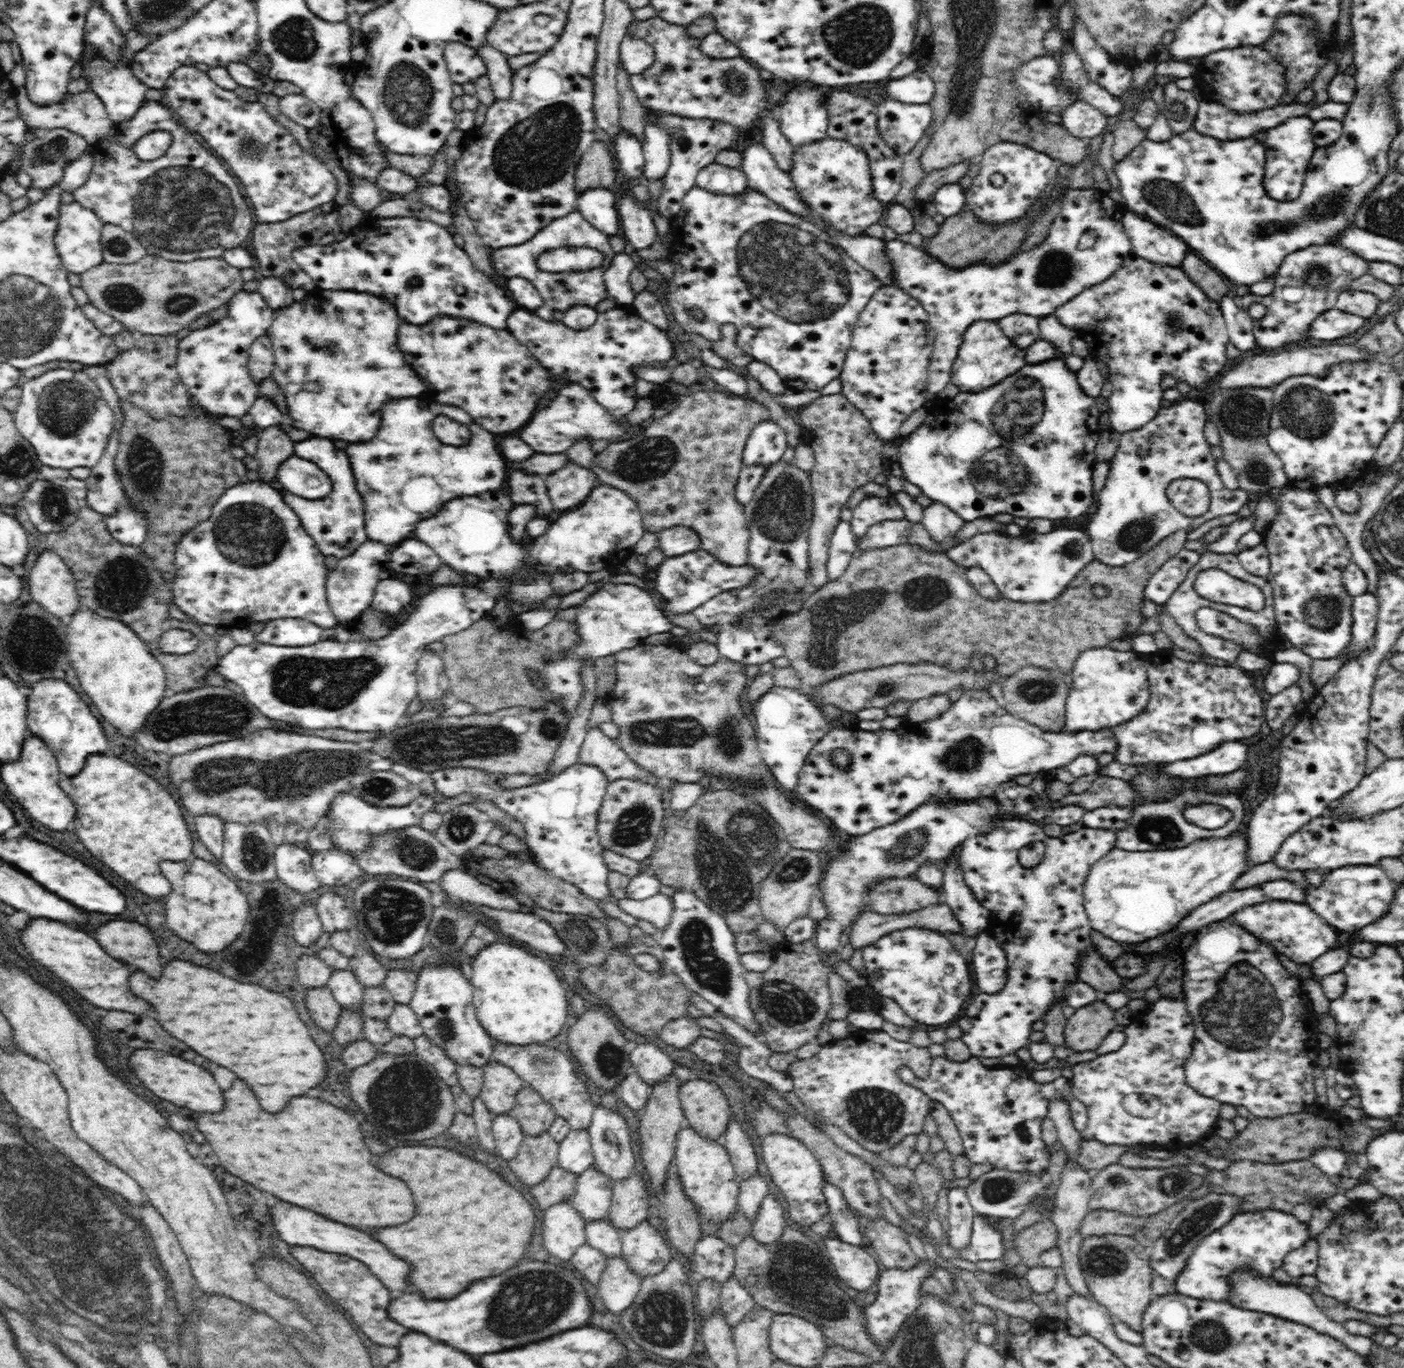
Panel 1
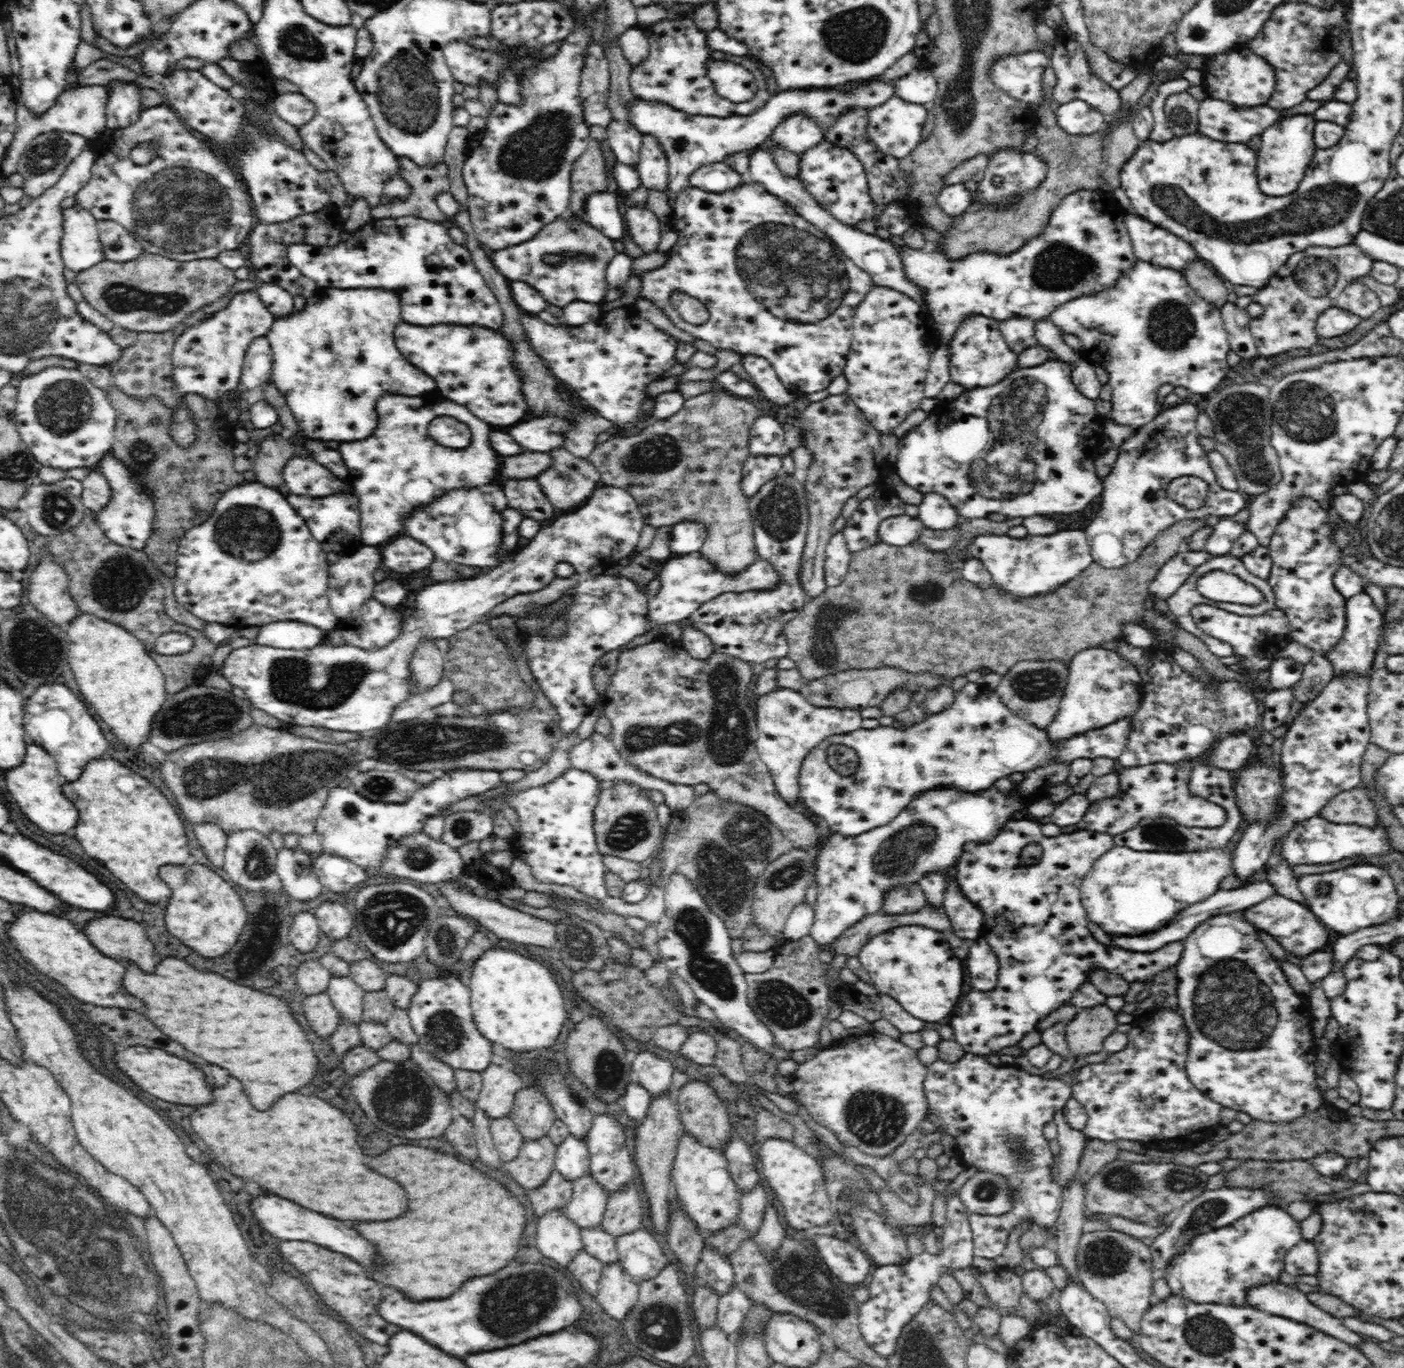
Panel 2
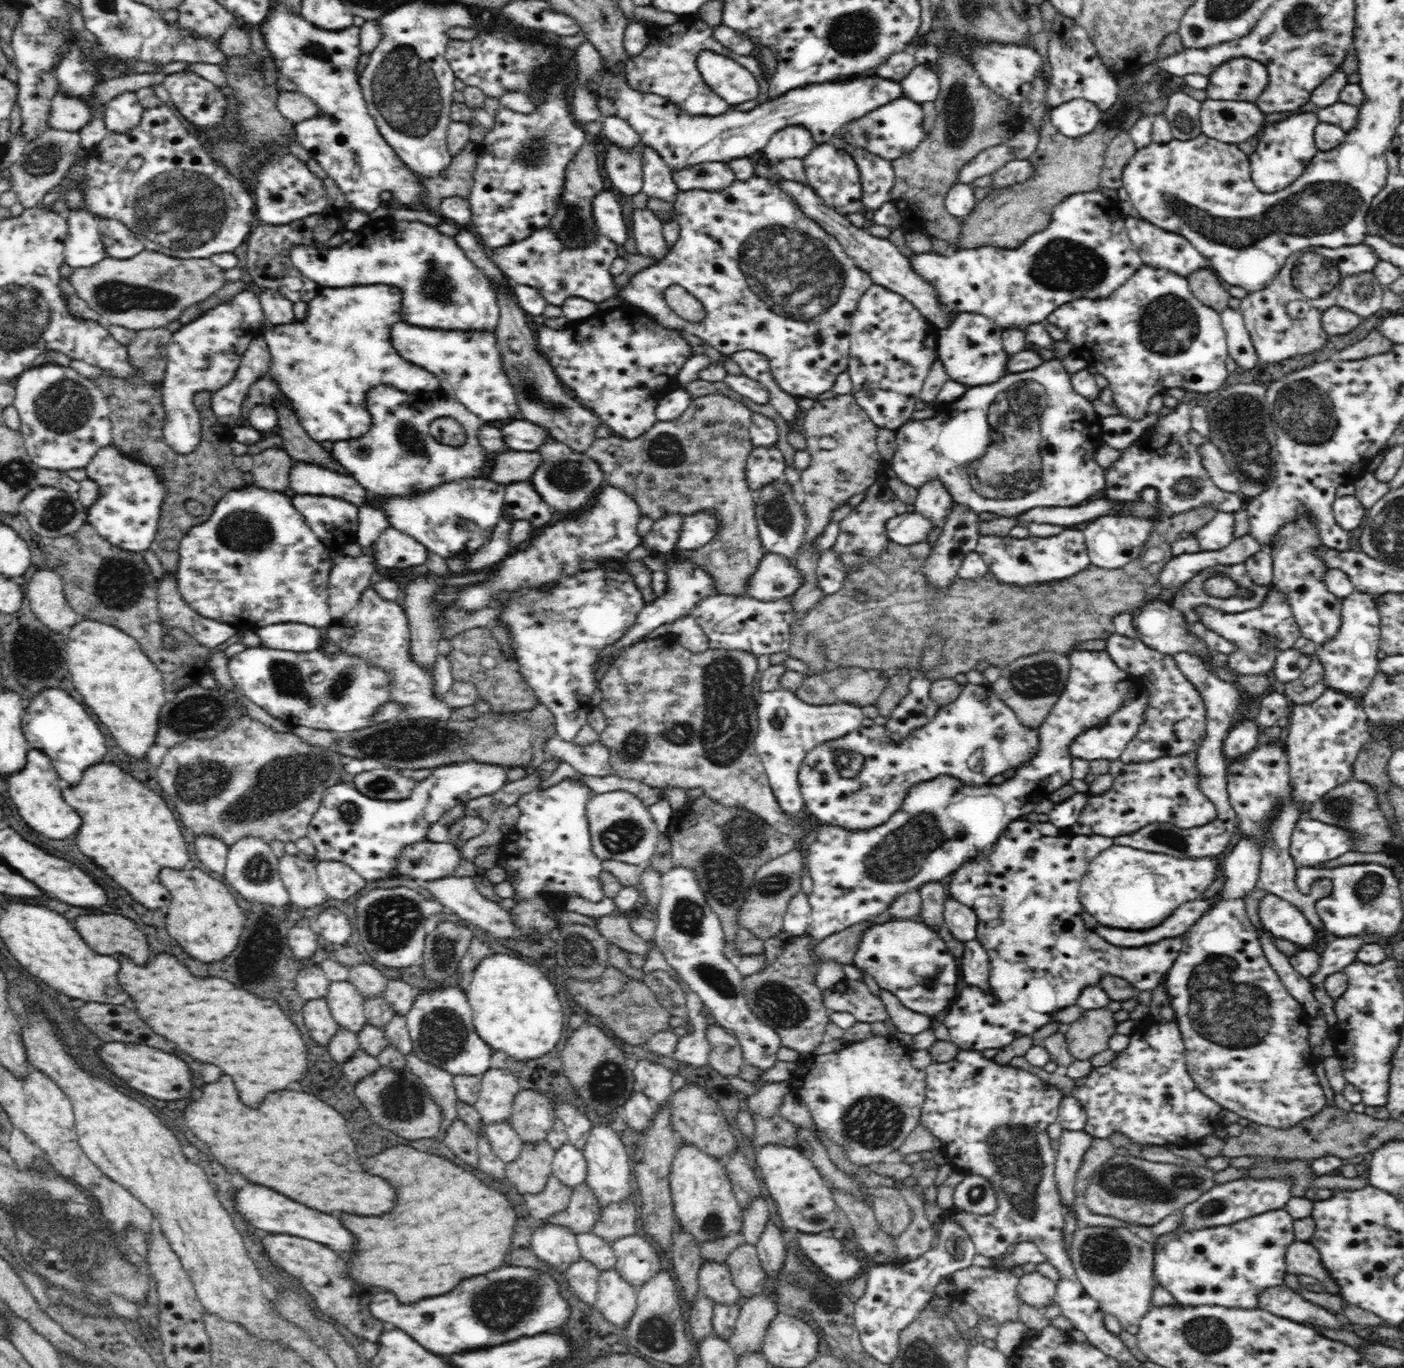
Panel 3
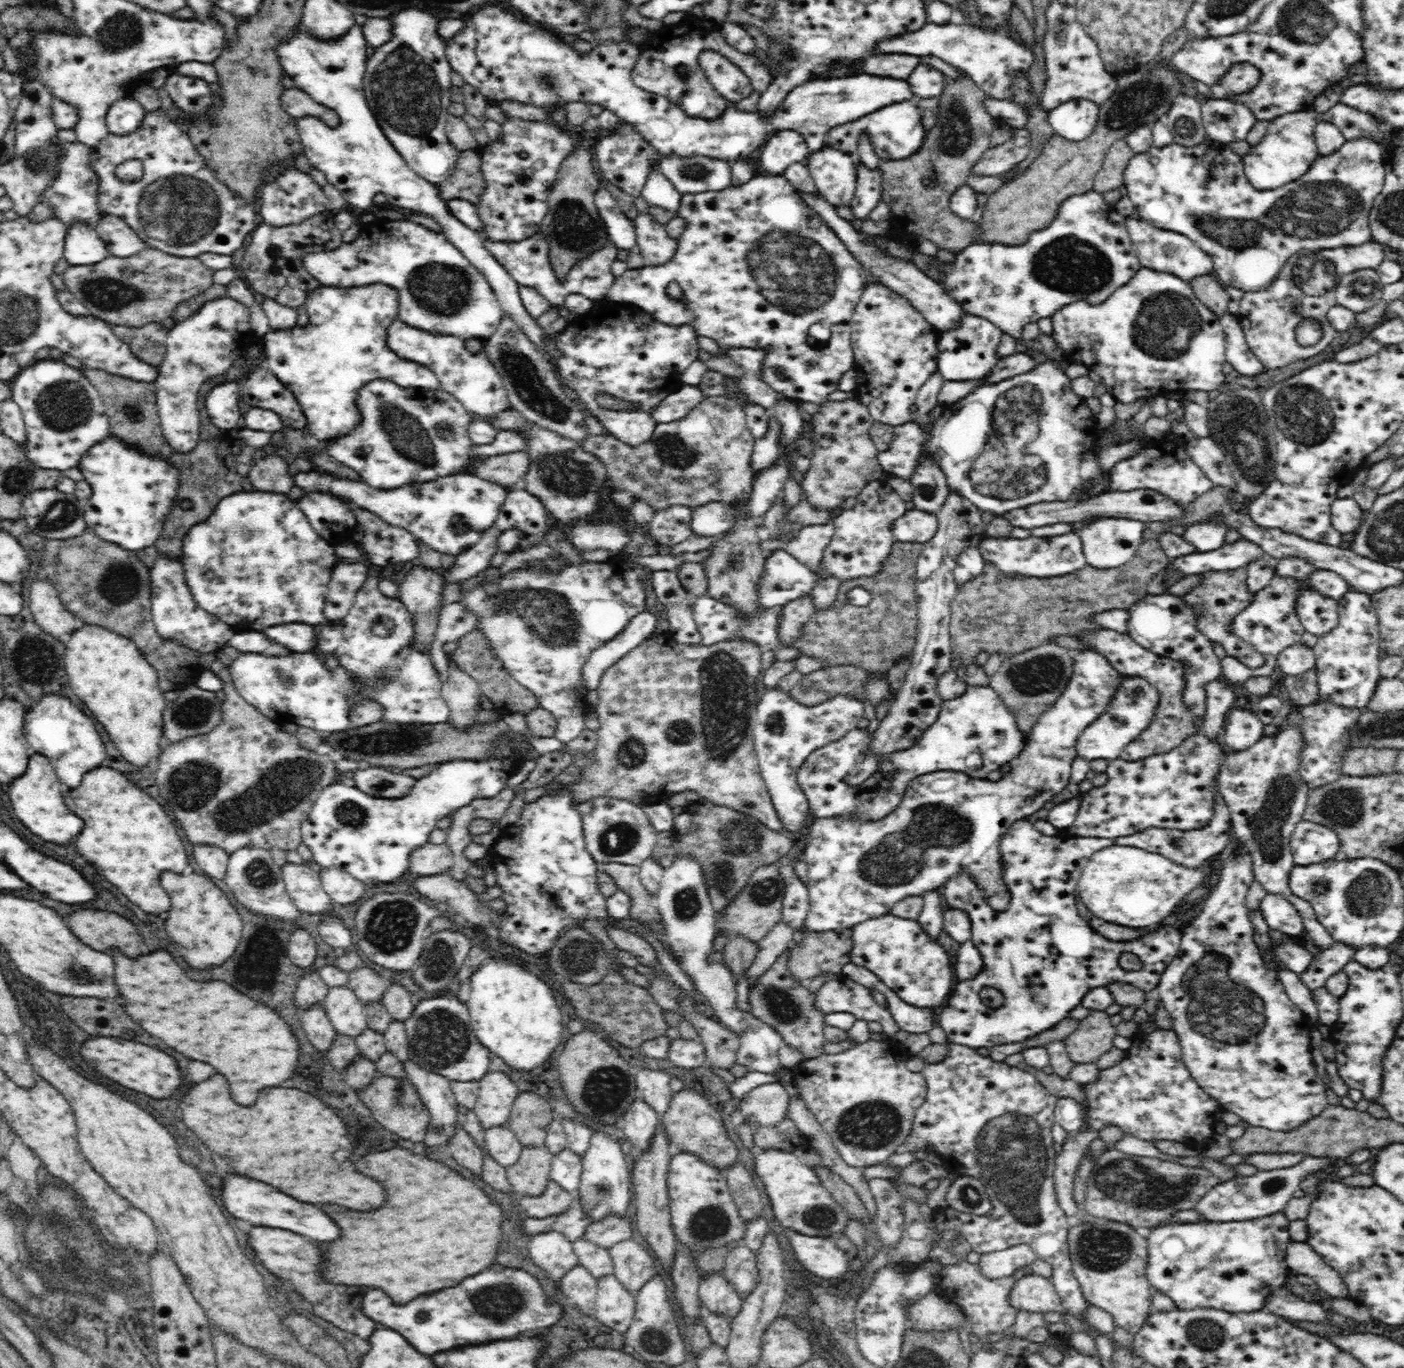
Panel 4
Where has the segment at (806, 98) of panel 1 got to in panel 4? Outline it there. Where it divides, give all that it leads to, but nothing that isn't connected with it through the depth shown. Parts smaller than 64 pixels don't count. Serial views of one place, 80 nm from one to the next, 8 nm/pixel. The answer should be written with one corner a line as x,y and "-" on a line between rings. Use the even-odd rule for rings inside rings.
795,130
776,131
761,149
760,166
770,176
782,176
792,164
805,162
810,156
807,142

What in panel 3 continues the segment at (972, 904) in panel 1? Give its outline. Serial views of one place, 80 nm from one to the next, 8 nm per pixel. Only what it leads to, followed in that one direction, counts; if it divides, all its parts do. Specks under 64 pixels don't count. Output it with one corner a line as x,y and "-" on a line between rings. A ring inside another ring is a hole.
947,896
943,910
944,926
962,942
976,938
977,914
959,900

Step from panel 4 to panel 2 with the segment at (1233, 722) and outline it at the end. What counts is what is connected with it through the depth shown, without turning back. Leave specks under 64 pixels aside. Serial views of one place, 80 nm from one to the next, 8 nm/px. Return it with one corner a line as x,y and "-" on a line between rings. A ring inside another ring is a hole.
1244,733
1223,738
1222,742
1218,742
1218,746
1204,756
1204,763
1235,773
1246,765
1256,743
1255,736

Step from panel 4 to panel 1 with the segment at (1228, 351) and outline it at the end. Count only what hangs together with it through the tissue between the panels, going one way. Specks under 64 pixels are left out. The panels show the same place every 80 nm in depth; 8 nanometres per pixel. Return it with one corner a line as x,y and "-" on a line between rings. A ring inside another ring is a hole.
1227,295
1222,298
1220,308
1225,318
1226,328
1229,334
1229,342
1232,342
1240,352
1248,352
1256,346
1256,337
1253,334
1253,319
1246,309
1239,307
1235,298

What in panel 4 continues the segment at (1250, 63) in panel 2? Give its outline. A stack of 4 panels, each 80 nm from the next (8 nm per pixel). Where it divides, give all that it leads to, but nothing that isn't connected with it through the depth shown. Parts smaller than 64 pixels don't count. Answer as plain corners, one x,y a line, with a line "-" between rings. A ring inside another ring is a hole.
1239,63
1226,70
1221,80
1211,88
1211,97
1220,100
1234,98
1238,94
1246,94
1254,90
1260,82
1260,71
1252,64

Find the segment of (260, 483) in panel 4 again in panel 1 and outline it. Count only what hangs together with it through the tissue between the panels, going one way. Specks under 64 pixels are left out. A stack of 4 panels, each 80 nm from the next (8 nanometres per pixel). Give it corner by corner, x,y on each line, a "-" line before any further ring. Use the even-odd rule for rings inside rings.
278,425
257,429
257,437
254,455
259,464
257,472
262,481
272,482
276,479
281,462
294,455
295,442

